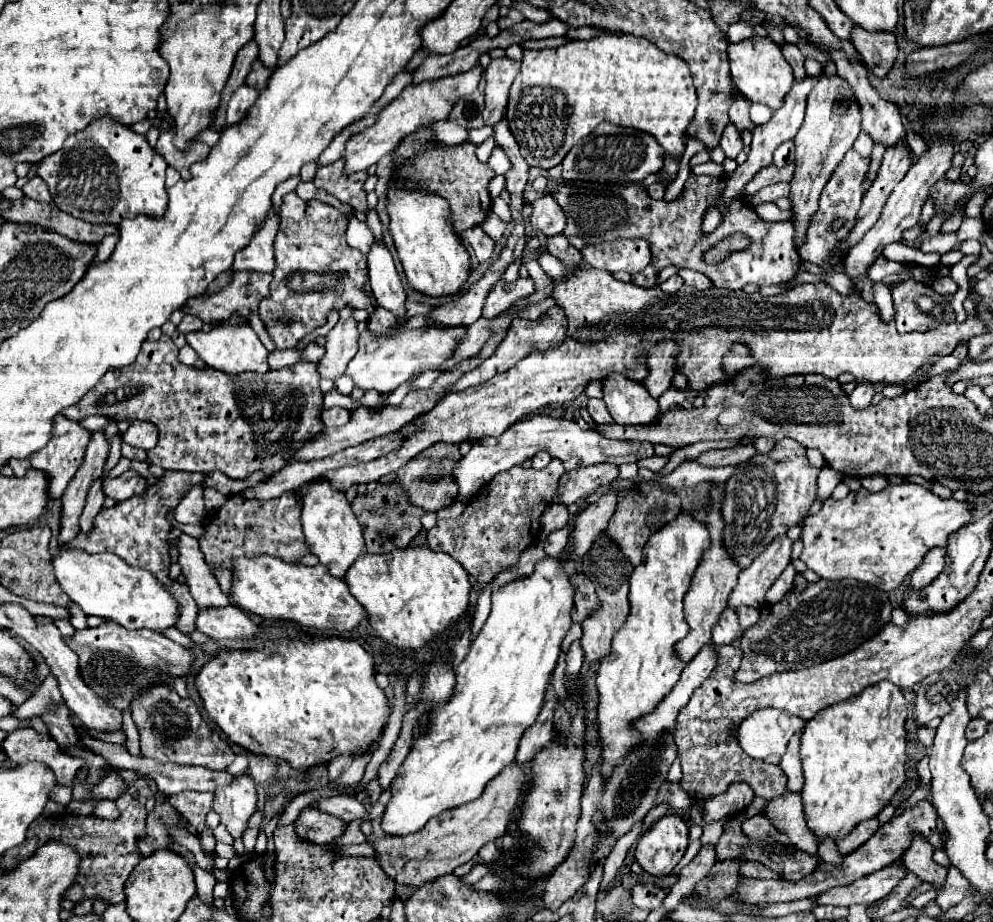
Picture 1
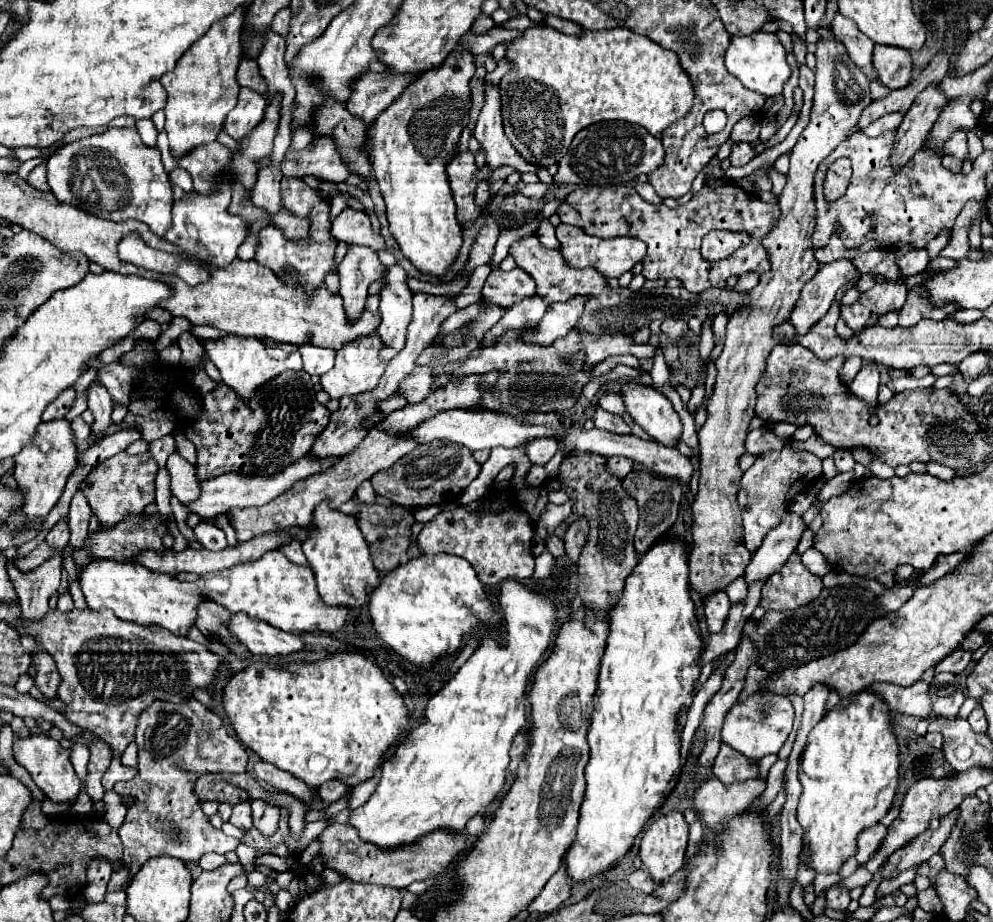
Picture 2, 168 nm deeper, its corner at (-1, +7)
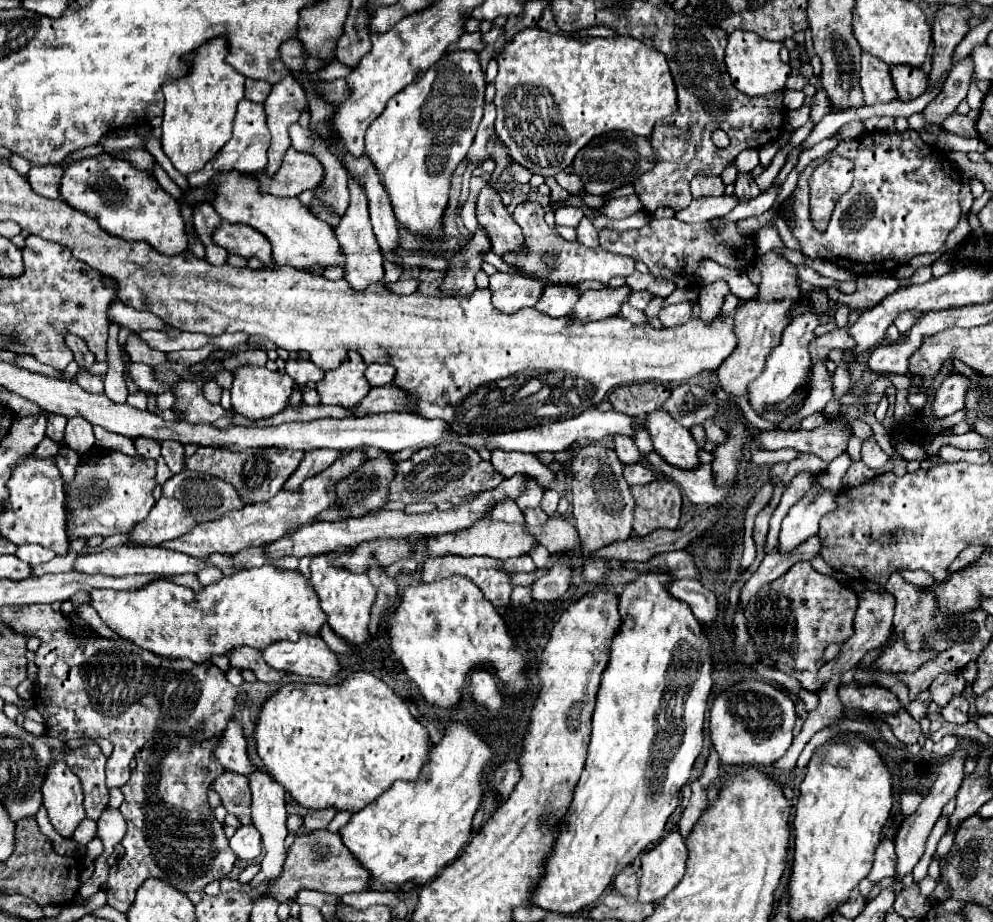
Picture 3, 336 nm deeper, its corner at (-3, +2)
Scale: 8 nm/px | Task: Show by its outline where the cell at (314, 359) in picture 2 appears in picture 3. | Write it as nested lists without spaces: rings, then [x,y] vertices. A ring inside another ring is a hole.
[[[292,353],[286,359],[284,369],[298,385],[306,385],[308,381],[320,381],[322,379],[322,369],[320,367],[316,367],[312,361],[306,361],[306,359],[294,359],[292,361]]]

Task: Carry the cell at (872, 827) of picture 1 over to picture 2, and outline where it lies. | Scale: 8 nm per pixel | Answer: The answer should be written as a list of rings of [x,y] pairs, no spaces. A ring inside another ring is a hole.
[[[880,822],[870,826],[870,830],[862,830],[862,834],[858,836],[858,854],[856,854],[856,860],[860,864],[868,862],[868,858],[878,850],[878,846],[880,846],[884,836],[886,836],[886,826]]]

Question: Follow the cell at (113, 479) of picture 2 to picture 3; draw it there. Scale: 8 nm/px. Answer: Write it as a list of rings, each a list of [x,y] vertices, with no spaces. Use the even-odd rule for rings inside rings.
[[[120,451],[96,453],[96,459],[82,459],[76,467],[74,481],[66,485],[66,535],[68,539],[88,539],[92,535],[108,537],[118,533],[128,533],[136,523],[148,517],[148,511],[156,505],[152,489],[156,487],[156,463],[152,459],[136,461]]]

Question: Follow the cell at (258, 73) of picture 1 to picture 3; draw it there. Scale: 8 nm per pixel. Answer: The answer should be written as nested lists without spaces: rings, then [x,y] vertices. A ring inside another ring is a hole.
[[[246,79],[246,99],[254,101],[254,103],[264,103],[264,99],[268,97],[268,91],[272,91],[270,83]]]

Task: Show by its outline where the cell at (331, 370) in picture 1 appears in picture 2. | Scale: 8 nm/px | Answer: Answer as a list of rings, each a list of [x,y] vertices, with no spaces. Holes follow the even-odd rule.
[[[350,246],[348,254],[338,266],[340,276],[340,296],[344,300],[344,310],[350,322],[356,322],[366,306],[370,282],[382,276],[384,266],[380,264],[376,252],[366,246]]]

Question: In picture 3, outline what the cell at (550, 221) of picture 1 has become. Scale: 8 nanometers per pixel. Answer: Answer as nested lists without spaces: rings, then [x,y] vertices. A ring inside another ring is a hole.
[[[586,217],[580,221],[580,225],[576,227],[576,231],[578,231],[578,241],[582,245],[586,245],[586,247],[598,247],[600,245],[598,231],[594,229],[594,225]]]

